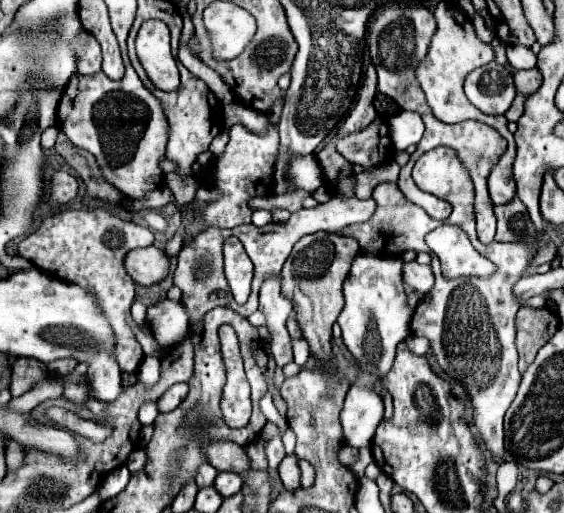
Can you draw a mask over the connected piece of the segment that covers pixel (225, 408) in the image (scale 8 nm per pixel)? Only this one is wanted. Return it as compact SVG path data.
M222 325L218 331L222 360L226 366L226 384L220 400L222 418L230 428L244 428L250 420L250 386L242 368L242 356L238 338L230 325Z

